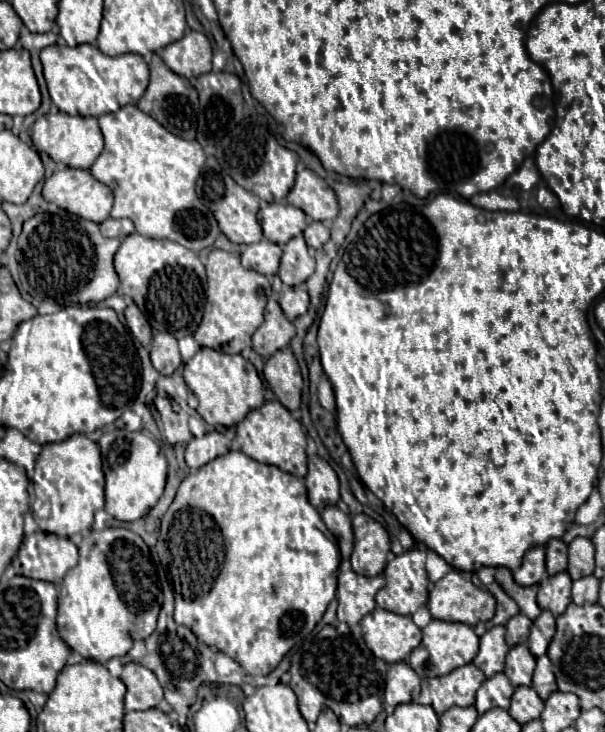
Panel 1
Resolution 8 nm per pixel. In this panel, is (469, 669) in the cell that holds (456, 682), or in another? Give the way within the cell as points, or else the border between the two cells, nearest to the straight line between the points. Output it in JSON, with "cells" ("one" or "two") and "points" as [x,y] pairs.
{"cells":"one","points":[[465,684]]}

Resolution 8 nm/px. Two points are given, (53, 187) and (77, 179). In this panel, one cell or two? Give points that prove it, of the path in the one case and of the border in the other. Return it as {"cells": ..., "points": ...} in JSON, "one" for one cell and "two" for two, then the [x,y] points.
{"cells":"one","points":[[65,184]]}

